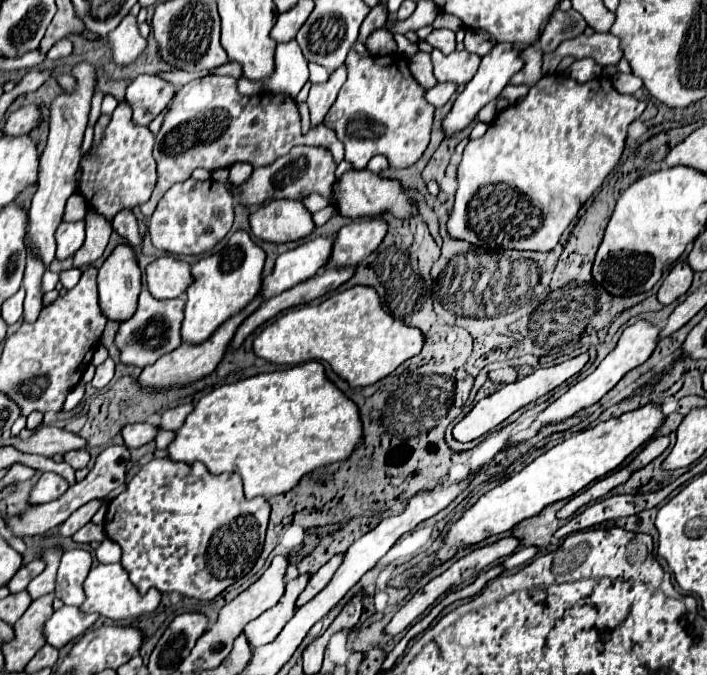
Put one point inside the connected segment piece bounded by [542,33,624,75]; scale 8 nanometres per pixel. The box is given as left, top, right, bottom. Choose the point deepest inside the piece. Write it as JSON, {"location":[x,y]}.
{"location":[604,48]}

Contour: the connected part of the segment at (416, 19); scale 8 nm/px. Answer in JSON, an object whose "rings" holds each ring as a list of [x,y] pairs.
{"rings":[[[418,1],[416,11],[404,21],[404,27],[406,31],[418,31],[420,27],[432,25],[436,15],[438,15],[438,7],[434,1]]]}

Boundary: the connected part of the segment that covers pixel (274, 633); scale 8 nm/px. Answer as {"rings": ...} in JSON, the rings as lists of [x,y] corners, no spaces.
{"rings":[[[304,573],[298,579],[288,581],[284,597],[272,609],[264,611],[260,617],[256,617],[254,621],[250,621],[244,627],[244,633],[246,633],[248,641],[252,643],[252,647],[268,645],[278,637],[278,633],[284,629],[284,625],[296,613],[296,599],[308,585],[308,579],[310,579],[310,575]]]}

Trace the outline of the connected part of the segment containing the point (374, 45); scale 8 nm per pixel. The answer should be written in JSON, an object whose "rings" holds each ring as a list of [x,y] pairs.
{"rings":[[[378,29],[374,31],[368,41],[366,47],[372,55],[388,55],[388,53],[396,53],[398,51],[398,43],[394,41],[394,35],[388,29]]]}

